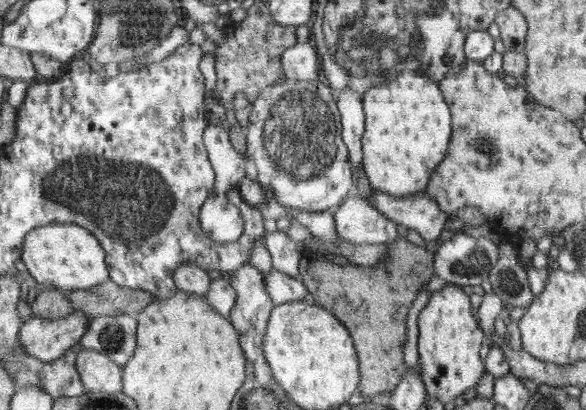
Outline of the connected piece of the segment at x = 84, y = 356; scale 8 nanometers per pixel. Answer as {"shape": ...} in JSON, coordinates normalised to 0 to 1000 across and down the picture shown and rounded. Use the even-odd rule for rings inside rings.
{"shape":[[[142,849],[131,871],[145,954],[198,961],[212,954],[208,895],[181,861]]]}

